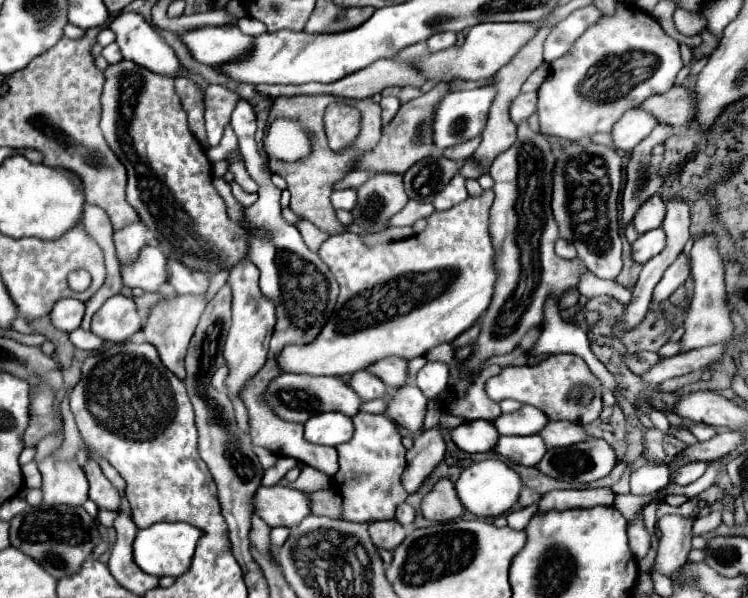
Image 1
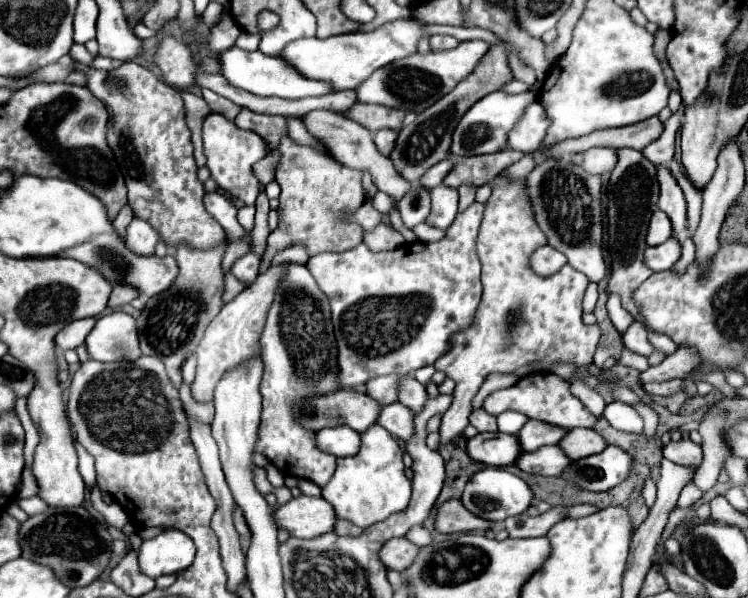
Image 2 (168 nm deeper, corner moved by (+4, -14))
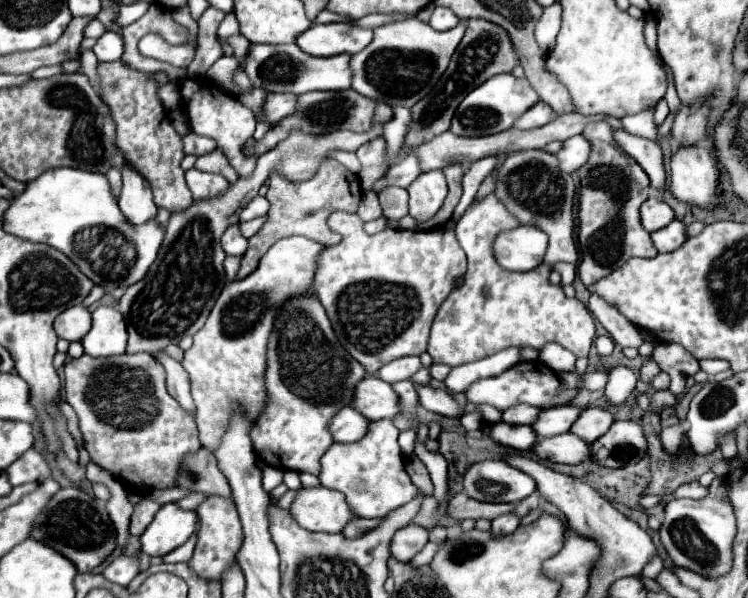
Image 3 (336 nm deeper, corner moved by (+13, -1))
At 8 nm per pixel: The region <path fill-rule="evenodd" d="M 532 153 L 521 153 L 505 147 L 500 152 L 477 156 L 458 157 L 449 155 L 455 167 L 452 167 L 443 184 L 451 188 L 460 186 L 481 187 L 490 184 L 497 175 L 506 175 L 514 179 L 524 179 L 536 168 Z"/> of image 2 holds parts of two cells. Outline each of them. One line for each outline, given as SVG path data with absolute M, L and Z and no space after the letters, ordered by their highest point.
M508 147L492 154L468 157L449 155L448 159L454 162L455 167L447 173L443 184L455 189L465 185L481 187L490 184L500 172L515 165L523 156L524 153Z
M524 153L524 156L515 162L515 165L509 166L509 168L500 172L500 175L506 175L514 179L524 179L524 177L528 176L536 168L533 156L532 153Z

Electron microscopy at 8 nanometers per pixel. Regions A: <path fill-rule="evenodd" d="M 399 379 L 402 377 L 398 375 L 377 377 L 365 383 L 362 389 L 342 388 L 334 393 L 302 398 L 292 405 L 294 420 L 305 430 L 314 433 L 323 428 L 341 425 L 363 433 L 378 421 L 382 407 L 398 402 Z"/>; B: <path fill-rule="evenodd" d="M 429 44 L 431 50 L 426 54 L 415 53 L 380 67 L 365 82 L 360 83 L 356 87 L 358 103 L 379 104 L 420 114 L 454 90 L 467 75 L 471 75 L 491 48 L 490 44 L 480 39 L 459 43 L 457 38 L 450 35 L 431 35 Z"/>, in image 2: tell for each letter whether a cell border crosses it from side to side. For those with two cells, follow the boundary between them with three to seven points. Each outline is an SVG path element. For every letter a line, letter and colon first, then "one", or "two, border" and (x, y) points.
A: two, border (361, 389), (372, 398), (381, 407)
B: two, border (459, 44), (449, 49), (431, 50)

